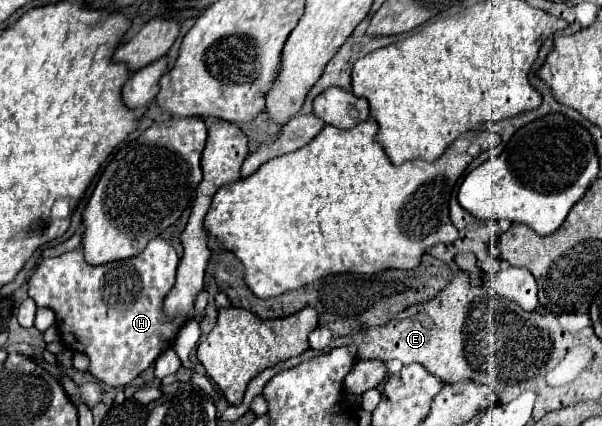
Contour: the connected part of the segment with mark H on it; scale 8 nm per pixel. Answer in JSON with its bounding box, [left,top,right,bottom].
[28,235,182,387]

